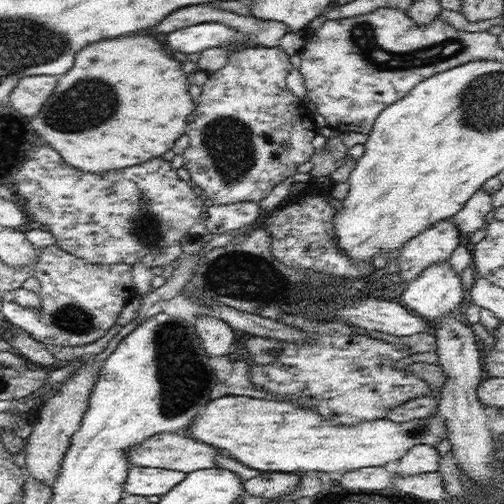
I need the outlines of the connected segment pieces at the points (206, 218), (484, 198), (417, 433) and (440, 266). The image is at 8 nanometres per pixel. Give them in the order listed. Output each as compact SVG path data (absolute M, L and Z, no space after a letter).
M244 201L232 204L213 204L202 216L202 221L209 232L214 235L224 235L230 230L244 228L246 224L255 223L260 216L260 205L254 201Z
M480 189L472 195L460 212L454 214L452 221L462 234L473 234L486 226L493 211L493 194Z
M225 395L210 400L206 408L193 418L189 425L190 435L196 442L215 447L226 455L236 459L250 469L260 472L279 471L282 473L304 474L316 472L342 472L357 470L370 466L384 466L388 462L402 459L412 446L426 444L437 448L439 442L448 438L445 420L439 413L424 419L407 422L394 422L386 418L363 420L360 424L330 424L318 412L311 408L300 408L290 400L257 399L249 396Z
M446 259L419 272L401 293L401 302L409 311L434 323L443 314L454 313L463 294L462 279Z

